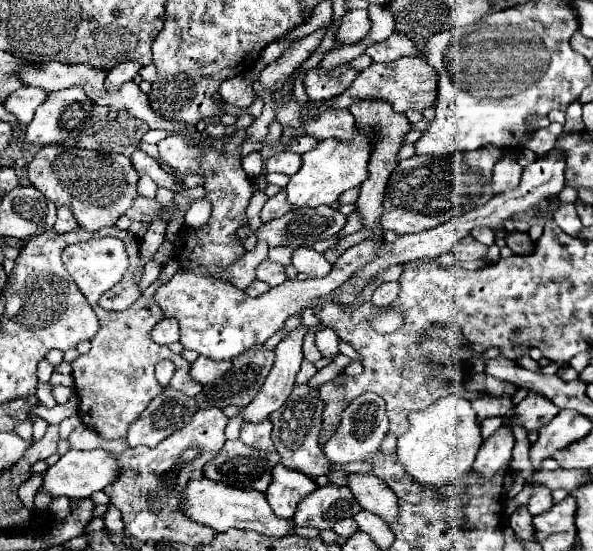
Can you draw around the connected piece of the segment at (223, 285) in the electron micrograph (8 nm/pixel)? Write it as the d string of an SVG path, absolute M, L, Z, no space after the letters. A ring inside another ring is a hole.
M364 240L352 248L348 248L332 266L330 274L324 278L312 280L286 280L284 284L270 288L266 294L258 298L246 296L240 288L230 282L222 282L214 276L200 276L188 270L178 270L170 282L158 288L156 302L164 310L168 318L176 318L180 324L180 344L188 350L196 350L198 354L212 360L232 360L234 356L250 350L252 346L260 346L274 332L278 332L286 318L300 312L308 300L326 296L340 288L360 266L366 266L380 254L382 240Z

